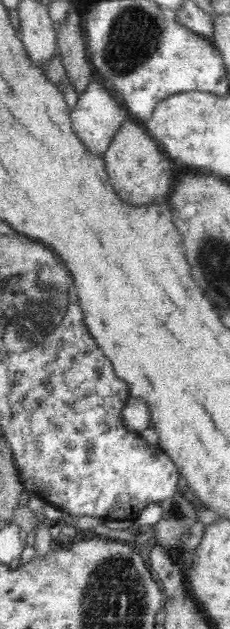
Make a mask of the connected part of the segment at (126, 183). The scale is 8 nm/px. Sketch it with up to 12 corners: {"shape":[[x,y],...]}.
{"shape":[[130,115],[103,156],[129,203],[163,199],[176,163]]}

